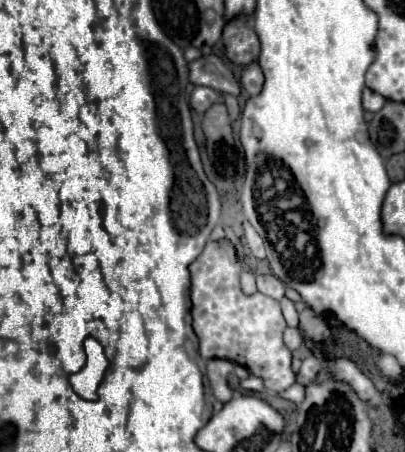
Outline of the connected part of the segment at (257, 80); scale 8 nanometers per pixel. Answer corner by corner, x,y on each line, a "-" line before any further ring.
253,62
251,66
245,66
243,76
241,76
241,84
249,96
259,94
263,88
263,82
265,82
265,78
263,78
263,72
257,62

